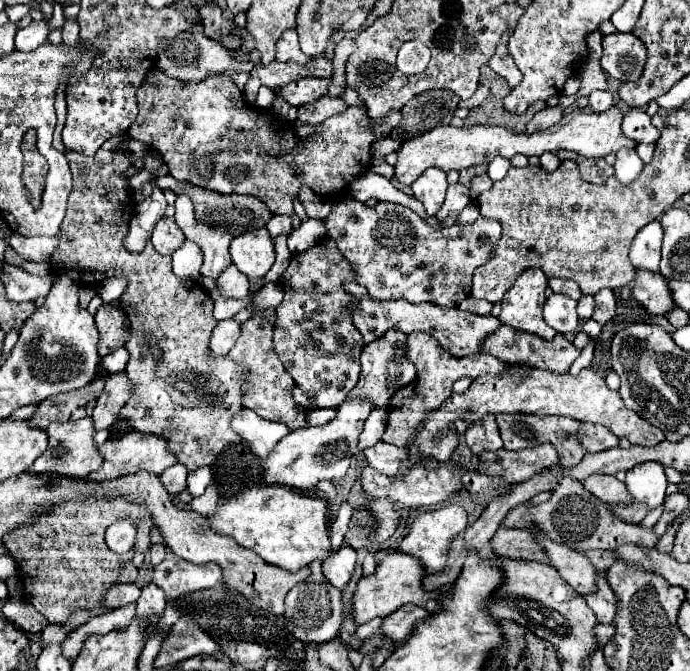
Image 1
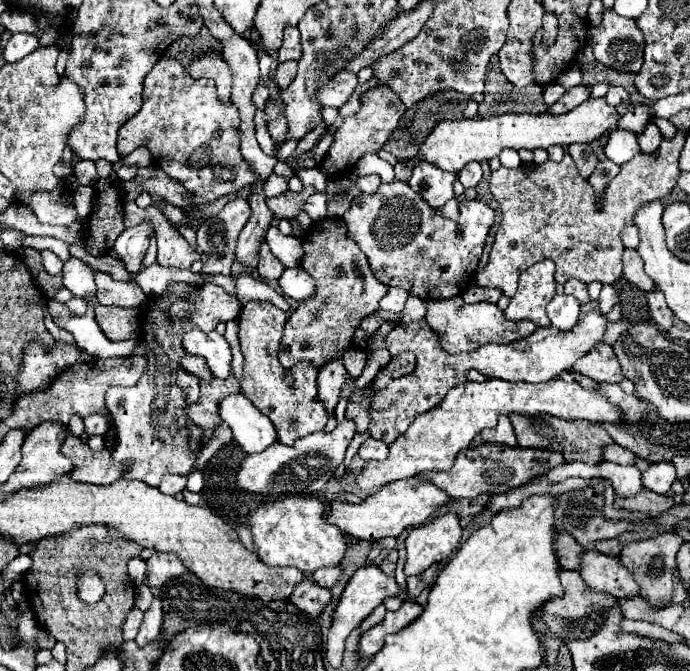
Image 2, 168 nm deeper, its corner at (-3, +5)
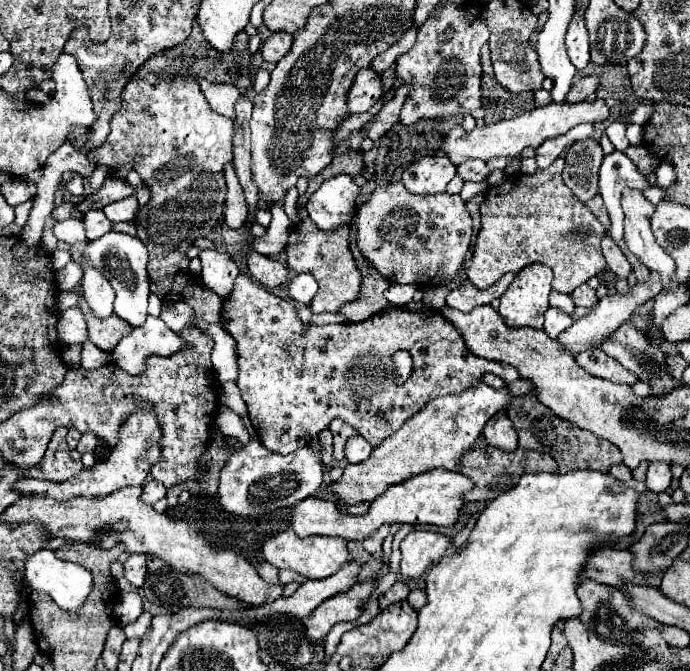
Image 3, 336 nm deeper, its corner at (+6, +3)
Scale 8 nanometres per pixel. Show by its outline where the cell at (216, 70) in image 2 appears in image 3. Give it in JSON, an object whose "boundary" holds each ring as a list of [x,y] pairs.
{"boundary":[[[197,79],[197,83],[201,85],[201,91],[203,91],[207,103],[211,105],[211,109],[219,115],[233,119],[233,115],[235,115],[233,105],[235,105],[235,99],[239,99],[241,91],[231,83],[211,83],[207,79]]]}

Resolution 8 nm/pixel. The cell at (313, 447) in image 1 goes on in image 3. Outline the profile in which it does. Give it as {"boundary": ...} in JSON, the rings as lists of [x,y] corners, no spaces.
{"boundary":[[[257,439],[249,441],[241,451],[233,453],[219,477],[219,503],[225,511],[253,517],[271,513],[275,509],[293,507],[297,501],[311,497],[319,491],[323,481],[323,449],[311,449],[305,445],[289,455],[271,453]]]}

